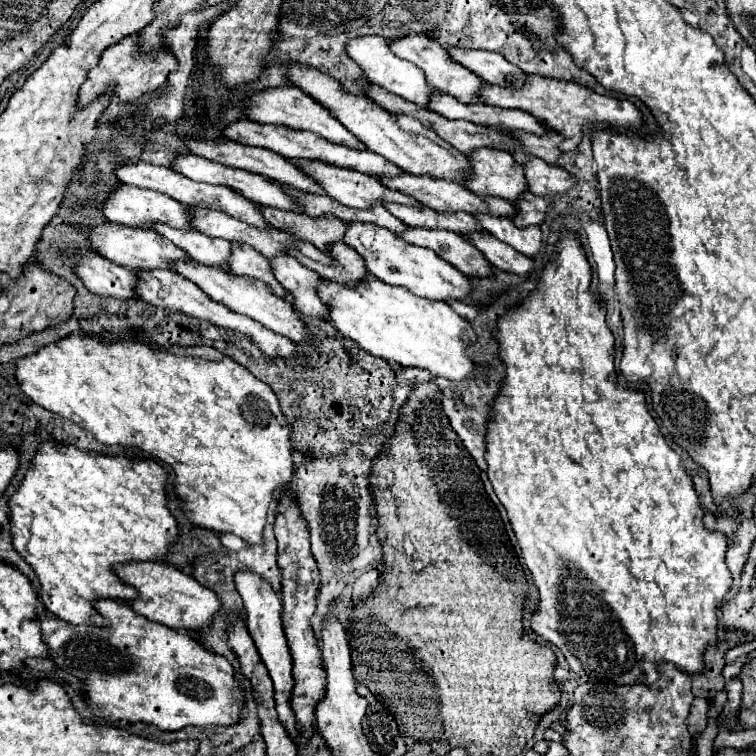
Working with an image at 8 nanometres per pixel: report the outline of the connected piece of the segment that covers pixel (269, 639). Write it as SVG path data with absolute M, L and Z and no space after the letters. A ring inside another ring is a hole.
M240 570L236 572L236 588L244 600L244 610L246 610L246 628L260 652L262 662L266 664L270 678L274 682L274 698L276 698L276 710L278 710L278 720L286 728L288 736L298 744L300 742L300 732L296 728L296 718L290 706L290 696L294 688L294 676L292 676L292 654L284 636L282 628L282 602L278 600L276 592L268 582L264 582L262 576L256 576L254 572Z

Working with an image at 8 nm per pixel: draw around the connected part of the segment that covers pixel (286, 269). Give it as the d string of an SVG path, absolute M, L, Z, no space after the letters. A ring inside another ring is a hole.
M276 256L276 260L270 260L270 264L276 280L280 280L280 284L292 292L294 306L300 314L328 320L330 306L318 296L322 278L314 270L302 266L294 256Z

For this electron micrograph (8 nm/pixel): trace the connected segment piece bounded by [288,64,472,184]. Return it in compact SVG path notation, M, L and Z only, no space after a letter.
M292 64L288 70L288 78L292 78L294 86L302 88L312 96L314 100L320 100L326 108L332 108L340 120L344 120L344 126L364 140L366 148L384 156L386 160L392 160L392 164L398 164L404 168L404 172L410 172L414 176L432 176L440 180L450 180L456 184L466 184L472 178L472 164L470 160L460 154L456 148L452 148L448 142L434 136L432 130L422 126L412 116L394 116L388 114L384 108L380 108L376 102L364 98L364 96L352 96L336 84L330 76L324 76L322 72L316 72L314 68L300 68L300 64Z

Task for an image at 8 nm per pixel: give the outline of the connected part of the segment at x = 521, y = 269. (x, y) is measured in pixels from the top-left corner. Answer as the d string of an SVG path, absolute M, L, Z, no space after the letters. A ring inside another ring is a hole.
M472 236L472 244L486 256L486 260L504 270L504 272L512 272L512 274L526 274L532 270L534 262L528 256L522 256L520 252L516 252L512 246L504 244L502 240L494 238L494 236Z

